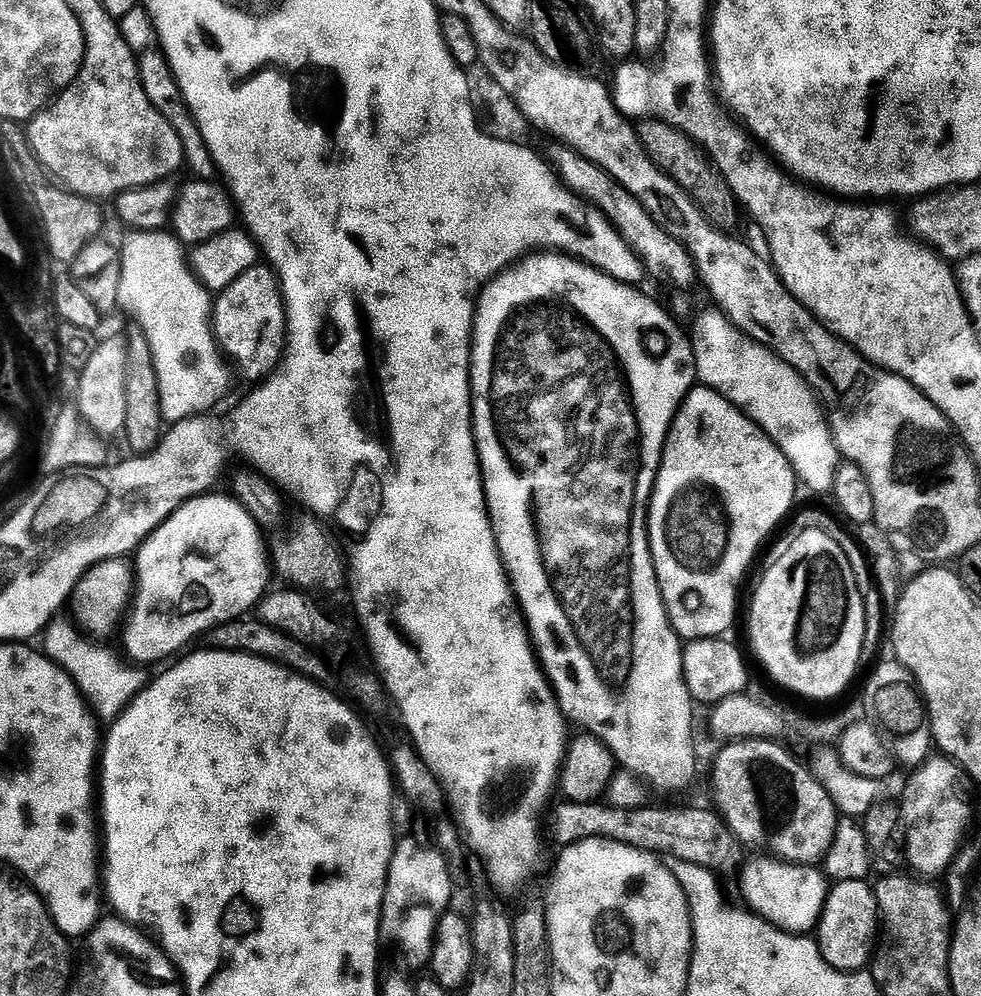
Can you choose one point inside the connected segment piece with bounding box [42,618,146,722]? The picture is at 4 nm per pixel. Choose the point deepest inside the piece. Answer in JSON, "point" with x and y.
{"point":[109,686]}

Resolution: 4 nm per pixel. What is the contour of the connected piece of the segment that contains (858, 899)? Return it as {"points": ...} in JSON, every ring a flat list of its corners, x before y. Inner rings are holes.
{"points":[[865,880,837,881,828,893,816,938,824,960,839,972,863,971,873,959,880,932,880,907,875,887],[877,934,877,936,876,936]]}

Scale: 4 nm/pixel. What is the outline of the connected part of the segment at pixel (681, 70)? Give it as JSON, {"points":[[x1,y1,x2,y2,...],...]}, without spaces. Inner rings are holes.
{"points":[[672,24,658,56,664,60,643,64,643,59,628,58,617,63,620,65,610,79,612,100,617,110,632,122,659,122,687,134,697,130,700,135,696,133,696,143,708,153,717,168,728,168,728,176,744,176,740,168,748,168,754,152,748,149,742,137,731,136,725,113,708,98,705,35,703,38,692,24],[728,160,736,160,736,164,728,164]]}

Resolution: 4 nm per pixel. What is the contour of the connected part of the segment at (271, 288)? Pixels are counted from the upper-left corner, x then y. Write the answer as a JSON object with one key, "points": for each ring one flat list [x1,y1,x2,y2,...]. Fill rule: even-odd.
{"points":[[257,266,251,268,246,270,246,274,242,274,242,278,230,282,230,286,226,286,226,290,215,297,210,327,219,351,229,361,232,359,236,363,237,370,246,379,260,382,277,371,286,347,286,317,278,280,271,267]]}

